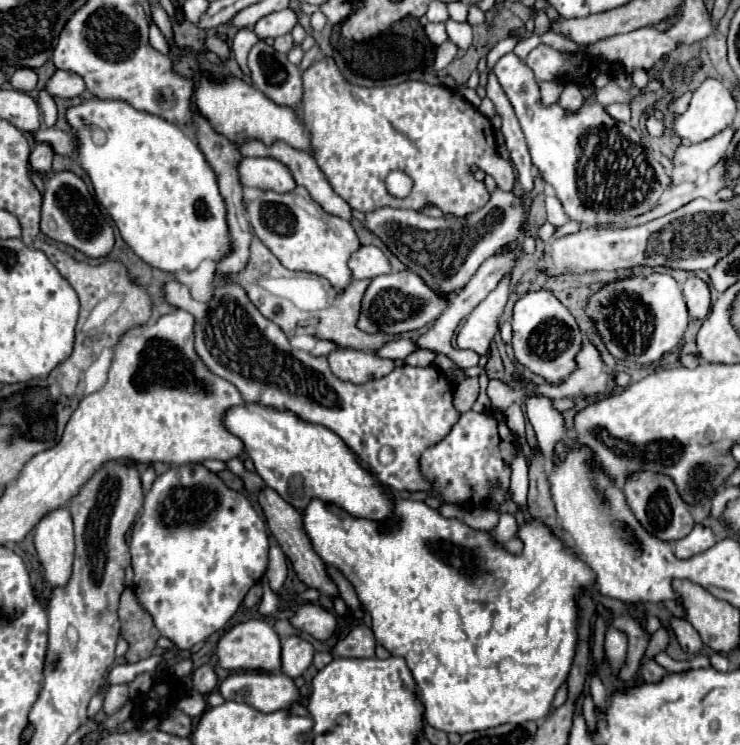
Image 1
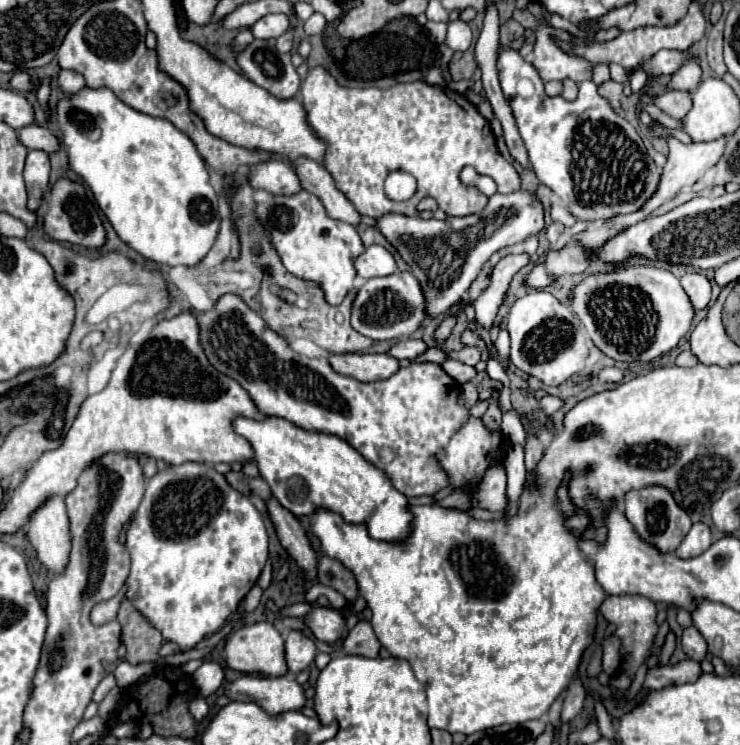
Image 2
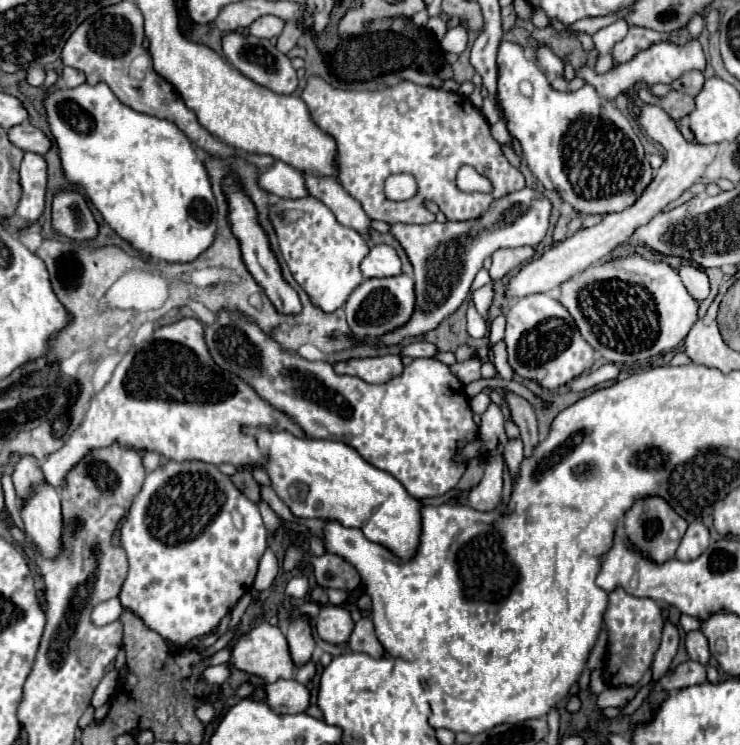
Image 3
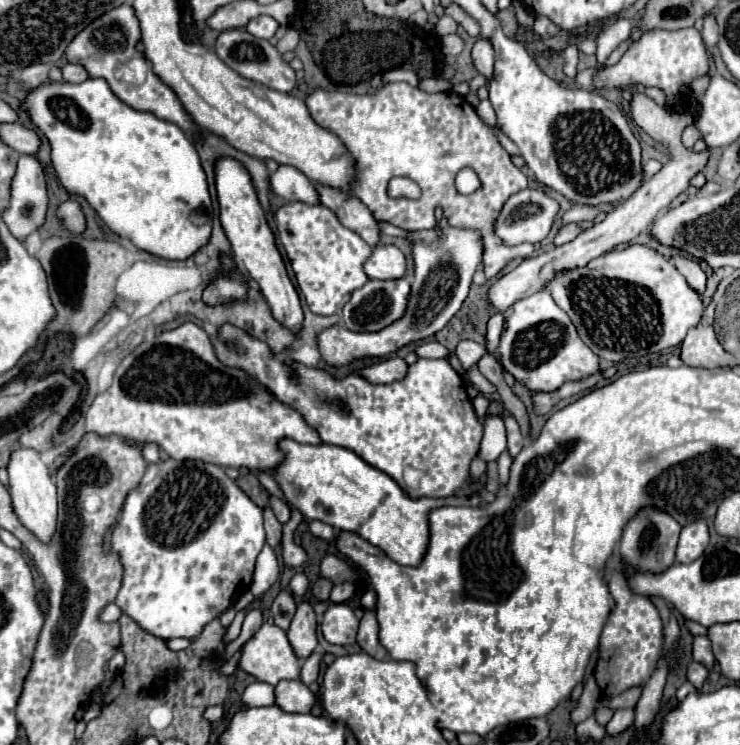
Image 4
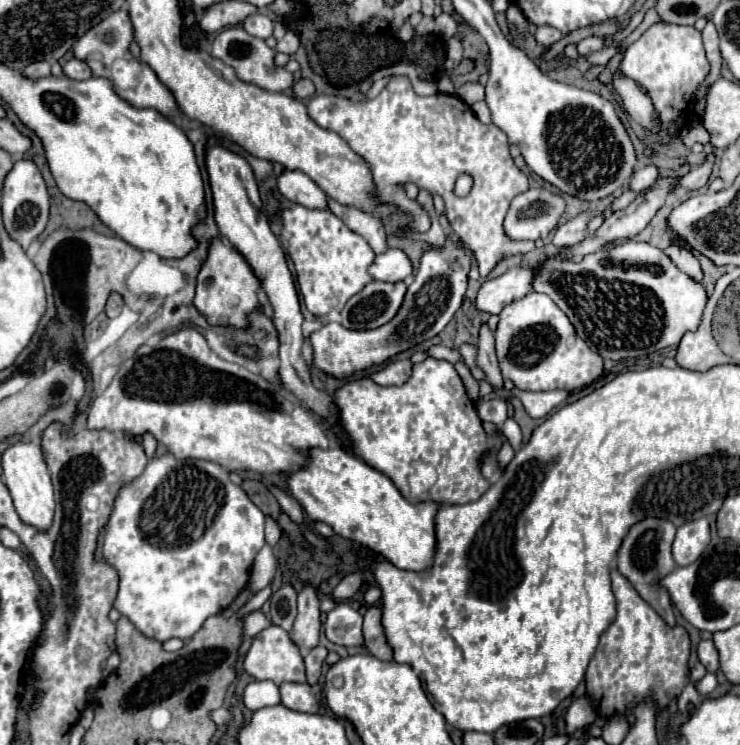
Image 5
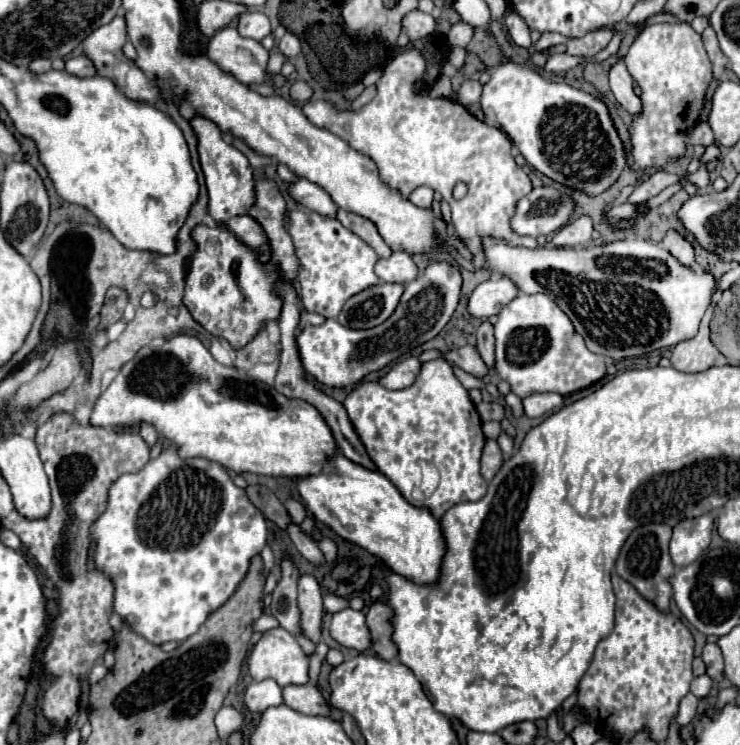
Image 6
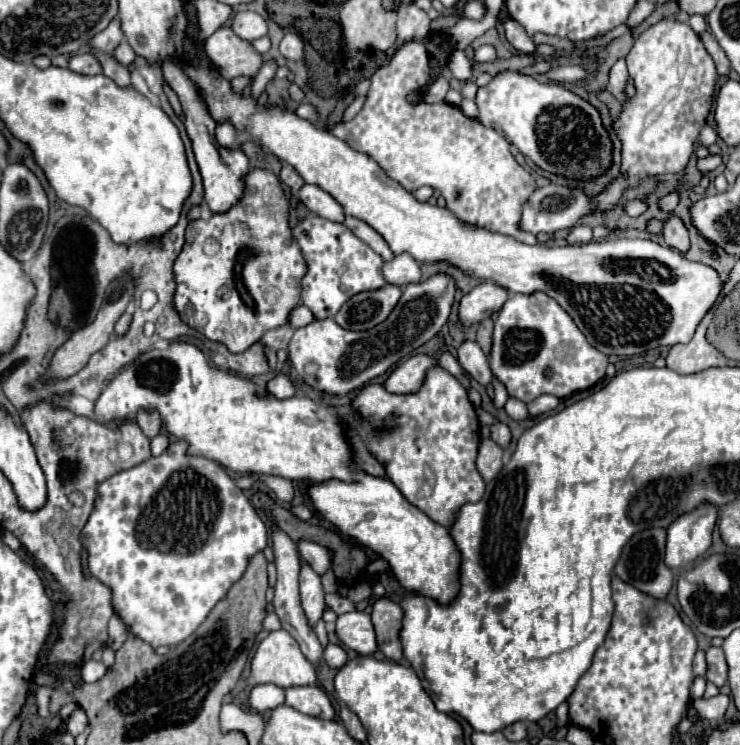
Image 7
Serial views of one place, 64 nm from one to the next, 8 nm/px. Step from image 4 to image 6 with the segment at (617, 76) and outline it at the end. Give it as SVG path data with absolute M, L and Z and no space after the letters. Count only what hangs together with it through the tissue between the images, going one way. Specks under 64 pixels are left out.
M680 22L652 24L652 26L646 26L636 36L624 62L626 62L628 72L634 78L634 82L642 88L644 104L650 106L650 120L642 120L642 132L630 132L632 156L634 156L636 168L646 170L650 166L664 166L664 164L672 162L674 158L678 158L680 154L684 154L686 134L690 132L690 128L694 128L694 124L698 120L698 112L700 112L702 102L704 102L706 88L712 82L712 66L710 66L710 60L706 56L702 38L690 24L680 24Z

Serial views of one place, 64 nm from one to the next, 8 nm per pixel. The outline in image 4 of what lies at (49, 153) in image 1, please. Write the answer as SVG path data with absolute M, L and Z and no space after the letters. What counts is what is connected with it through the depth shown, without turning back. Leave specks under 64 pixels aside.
M20 156L18 170L12 180L12 200L2 218L8 230L24 240L44 224L48 208L44 168L34 156Z

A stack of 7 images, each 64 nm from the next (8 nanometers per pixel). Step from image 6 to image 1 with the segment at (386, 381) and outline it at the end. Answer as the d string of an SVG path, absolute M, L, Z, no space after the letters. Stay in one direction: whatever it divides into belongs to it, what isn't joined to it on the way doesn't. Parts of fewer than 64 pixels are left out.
M334 350L328 356L328 364L336 378L352 384L364 384L374 378L382 378L394 370L392 360L378 358L372 352L362 350Z

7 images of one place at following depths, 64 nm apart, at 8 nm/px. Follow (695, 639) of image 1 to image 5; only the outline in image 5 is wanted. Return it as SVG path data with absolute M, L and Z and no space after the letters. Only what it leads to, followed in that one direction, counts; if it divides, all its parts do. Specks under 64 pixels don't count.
M700 640L696 652L698 652L698 660L706 666L708 672L716 672L720 668L720 664L718 664L718 652L716 652L712 640Z

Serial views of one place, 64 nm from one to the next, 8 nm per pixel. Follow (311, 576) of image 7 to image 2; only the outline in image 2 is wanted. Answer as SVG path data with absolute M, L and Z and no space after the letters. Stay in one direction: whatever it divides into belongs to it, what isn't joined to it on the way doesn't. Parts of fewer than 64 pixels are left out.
M292 630L286 638L286 664L288 664L288 672L298 674L304 668L308 668L308 664L314 660L316 656L316 646L310 638L302 636L298 630Z

